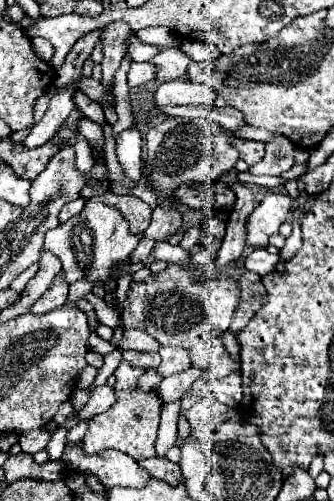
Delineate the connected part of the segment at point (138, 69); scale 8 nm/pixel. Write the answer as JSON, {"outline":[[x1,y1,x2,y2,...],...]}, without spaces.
{"outline":[[151,61,131,63,131,69,129,69,129,87,143,85,143,83,155,79,155,77,157,77,157,67]]}

